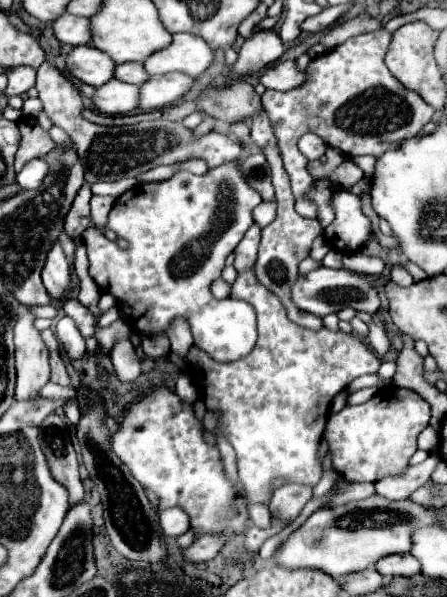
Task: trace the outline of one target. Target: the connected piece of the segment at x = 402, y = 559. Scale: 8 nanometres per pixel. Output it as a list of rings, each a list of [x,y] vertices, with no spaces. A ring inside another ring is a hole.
[[[410,554],[384,556],[374,566],[386,580],[390,580],[392,576],[414,576],[420,572],[420,564]]]

